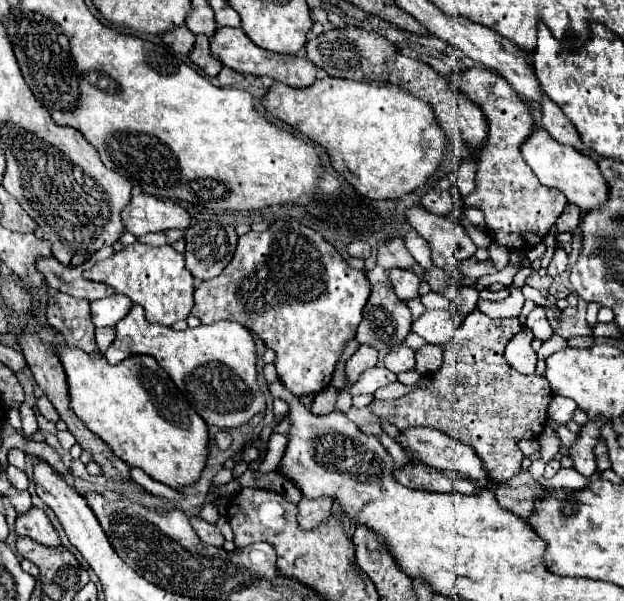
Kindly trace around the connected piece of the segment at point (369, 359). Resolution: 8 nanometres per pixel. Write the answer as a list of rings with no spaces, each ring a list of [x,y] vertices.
[[[358,347],[358,351],[346,361],[346,375],[350,377],[352,383],[356,383],[366,369],[376,365],[376,361],[378,361],[378,351],[374,347]]]

